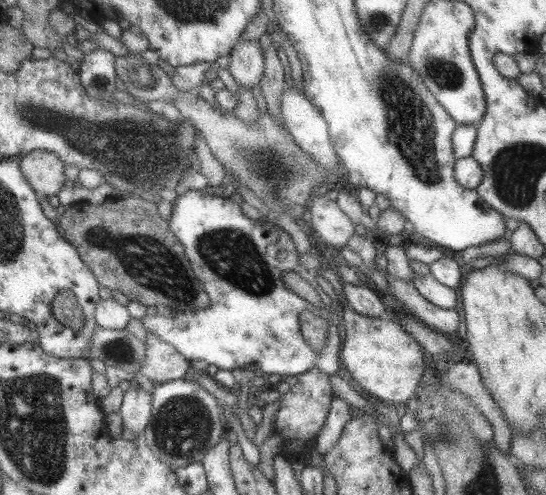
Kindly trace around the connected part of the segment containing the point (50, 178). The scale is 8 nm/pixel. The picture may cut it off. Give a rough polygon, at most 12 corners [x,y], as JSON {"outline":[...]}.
{"outline":[[41,149],[18,157],[37,194],[56,195],[68,183],[65,164]]}

